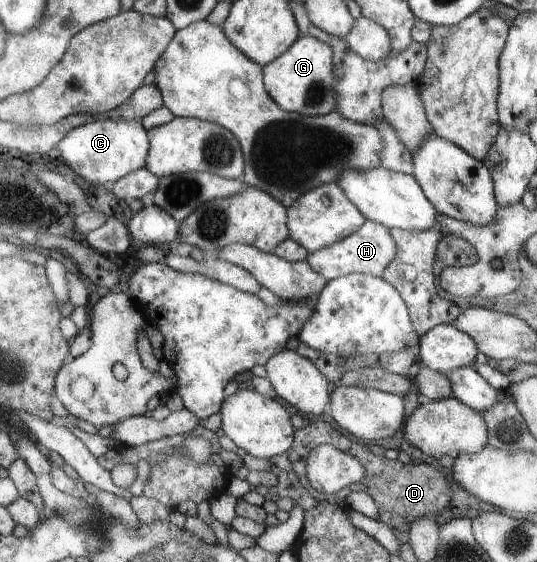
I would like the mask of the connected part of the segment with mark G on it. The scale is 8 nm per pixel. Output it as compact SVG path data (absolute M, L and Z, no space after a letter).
M299 34L299 38L284 52L279 55L268 66L263 67L262 84L265 92L279 105L281 109L287 112L296 112L305 116L326 115L335 110L336 92L333 91L333 83L336 82L332 73L333 55L332 48L327 43L322 43L315 37Z

